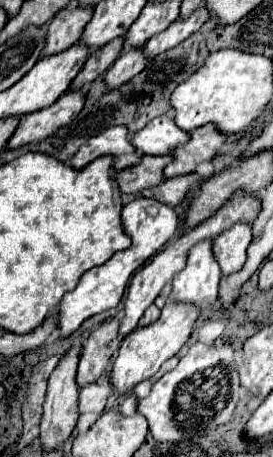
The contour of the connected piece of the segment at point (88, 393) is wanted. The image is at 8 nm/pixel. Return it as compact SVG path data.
M108 377L96 381L94 385L88 385L88 387L82 387L80 393L78 393L78 411L80 413L102 413L104 411L104 405L108 401L108 397L114 395L114 389L108 381Z

